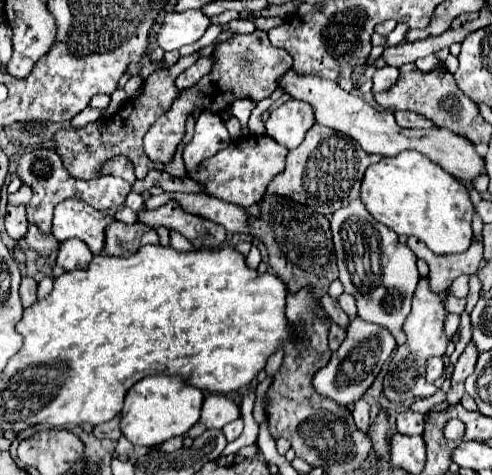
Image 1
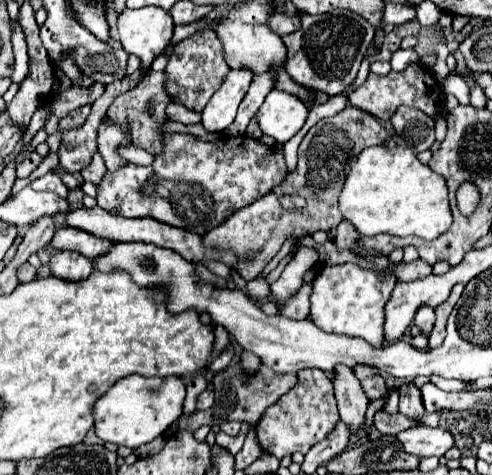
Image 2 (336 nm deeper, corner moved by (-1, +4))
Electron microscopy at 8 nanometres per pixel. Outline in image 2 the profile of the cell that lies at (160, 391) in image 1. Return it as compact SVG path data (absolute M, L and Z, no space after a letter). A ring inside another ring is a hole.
M139 374L117 380L93 406L93 428L103 442L139 448L163 434L179 416L185 400L185 384L177 376L145 378Z

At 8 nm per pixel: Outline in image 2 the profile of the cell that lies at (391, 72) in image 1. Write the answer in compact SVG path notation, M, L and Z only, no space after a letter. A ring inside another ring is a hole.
M399 48L391 58L391 68L395 72L401 72L403 68L407 68L409 64L413 64L417 60L419 60L419 54L415 48Z

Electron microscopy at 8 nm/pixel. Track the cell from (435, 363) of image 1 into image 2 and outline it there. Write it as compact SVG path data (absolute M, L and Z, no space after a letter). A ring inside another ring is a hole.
M429 306L419 308L419 312L415 314L413 322L415 322L417 328L421 328L421 332L423 332L425 336L429 336L429 334L431 334L431 328L433 328L433 322L435 322L435 312L433 312L433 308L429 308Z

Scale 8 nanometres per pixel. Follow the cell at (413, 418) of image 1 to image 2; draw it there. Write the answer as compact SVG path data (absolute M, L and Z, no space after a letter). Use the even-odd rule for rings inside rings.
M407 382L407 384L401 384L401 386L399 386L399 392L401 392L399 412L405 414L405 416L411 418L411 420L419 418L419 416L425 412L419 388L417 388L413 382Z

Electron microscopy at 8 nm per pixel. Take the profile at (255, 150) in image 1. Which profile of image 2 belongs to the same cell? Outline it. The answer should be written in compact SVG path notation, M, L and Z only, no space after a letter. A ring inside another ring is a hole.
M171 134L163 136L163 152L153 158L151 166L125 164L115 172L107 172L103 180L97 184L97 204L107 212L143 212L143 214L119 214L119 216L149 216L163 224L171 224L175 228L191 230L193 234L207 234L217 224L225 222L233 212L253 204L265 194L273 192L287 176L283 152L273 152L267 146L261 146L257 140L247 136L219 138L215 142L203 142L193 134Z

